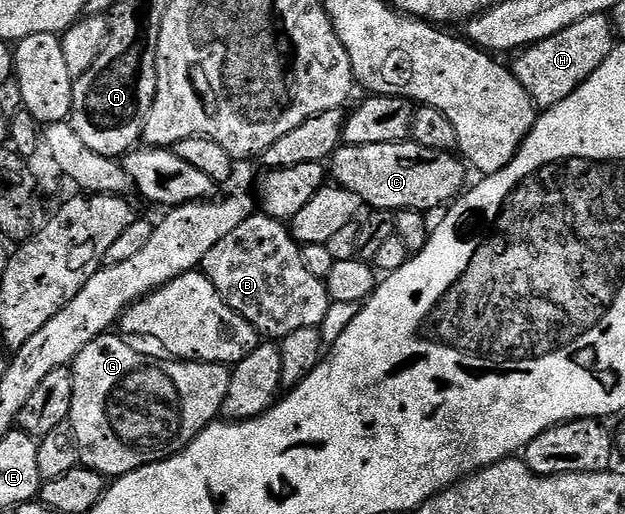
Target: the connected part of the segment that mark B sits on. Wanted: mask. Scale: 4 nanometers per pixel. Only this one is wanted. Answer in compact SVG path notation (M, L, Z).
M264 213L251 214L248 220L244 220L244 224L240 224L240 228L228 232L228 236L224 236L224 240L220 240L220 244L216 244L216 248L212 248L208 256L204 256L200 270L214 285L216 292L220 292L222 299L237 314L244 316L248 324L256 327L259 335L267 339L281 340L300 329L318 328L328 314L331 301L325 281L308 272L302 259L302 246L294 241L287 223L277 218L269 218Z

